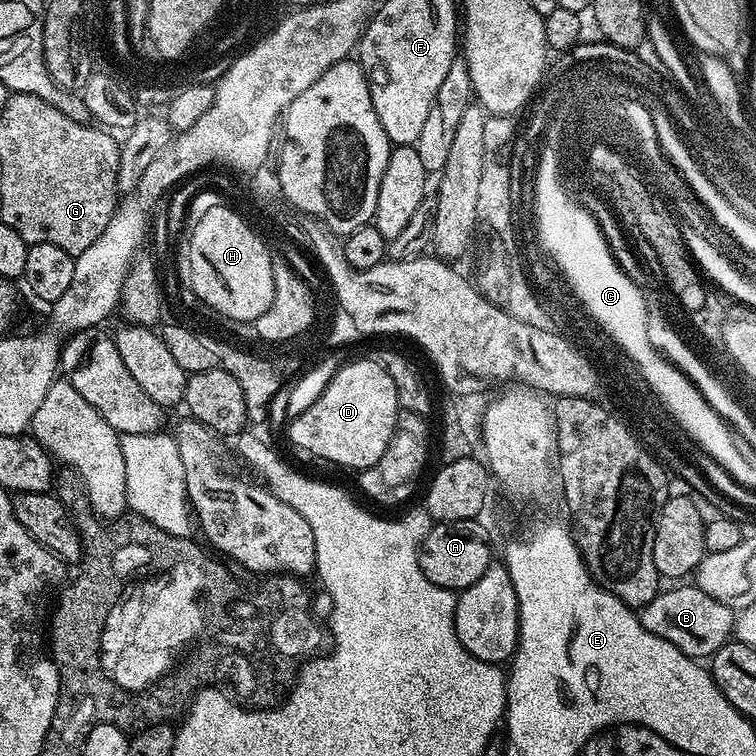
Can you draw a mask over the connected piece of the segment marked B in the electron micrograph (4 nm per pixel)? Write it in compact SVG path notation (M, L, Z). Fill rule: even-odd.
M684 582L679 586L668 587L661 590L649 604L639 609L638 615L642 626L646 626L650 634L658 634L658 638L666 638L666 642L678 646L678 650L693 658L710 658L723 644L733 639L733 609L710 598L710 594L706 594L691 583Z

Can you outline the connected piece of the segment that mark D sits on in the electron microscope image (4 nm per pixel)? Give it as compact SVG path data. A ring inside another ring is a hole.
M376 358L351 360L341 364L334 374L333 380L322 392L322 396L305 413L292 418L286 428L289 438L296 440L295 447L297 449L301 450L304 446L314 446L315 452L331 454L332 466L337 460L344 460L347 464L350 462L374 464L390 442L391 436L396 430L397 416L402 412L394 379L390 378L379 361Z

